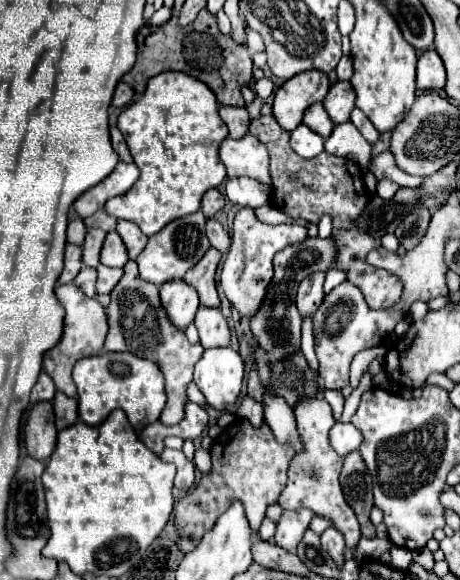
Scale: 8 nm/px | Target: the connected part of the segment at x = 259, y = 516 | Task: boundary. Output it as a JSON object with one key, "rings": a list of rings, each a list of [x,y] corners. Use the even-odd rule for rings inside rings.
{"rings":[[[246,419],[234,421],[234,423],[236,425],[222,431],[220,437],[212,443],[210,475],[208,477],[204,475],[200,485],[192,489],[186,497],[182,497],[180,503],[176,505],[176,525],[180,529],[178,545],[184,551],[194,549],[198,541],[202,541],[204,533],[212,529],[212,523],[216,523],[218,515],[224,513],[234,499],[240,499],[244,503],[246,517],[250,519],[250,527],[256,533],[264,519],[266,507],[276,503],[282,489],[286,487],[286,477],[288,477],[286,471],[288,471],[290,459],[296,453],[294,447],[278,443],[268,425],[254,427]],[[208,487],[212,487],[212,491]]]}

